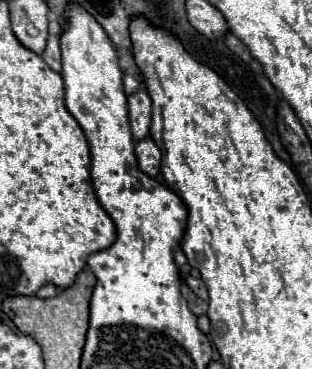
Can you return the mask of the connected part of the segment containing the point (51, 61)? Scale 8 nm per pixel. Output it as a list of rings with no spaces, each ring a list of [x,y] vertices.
[[[51,35],[47,39],[47,49],[43,51],[43,61],[57,73],[61,73],[61,47],[59,47],[59,37]]]

